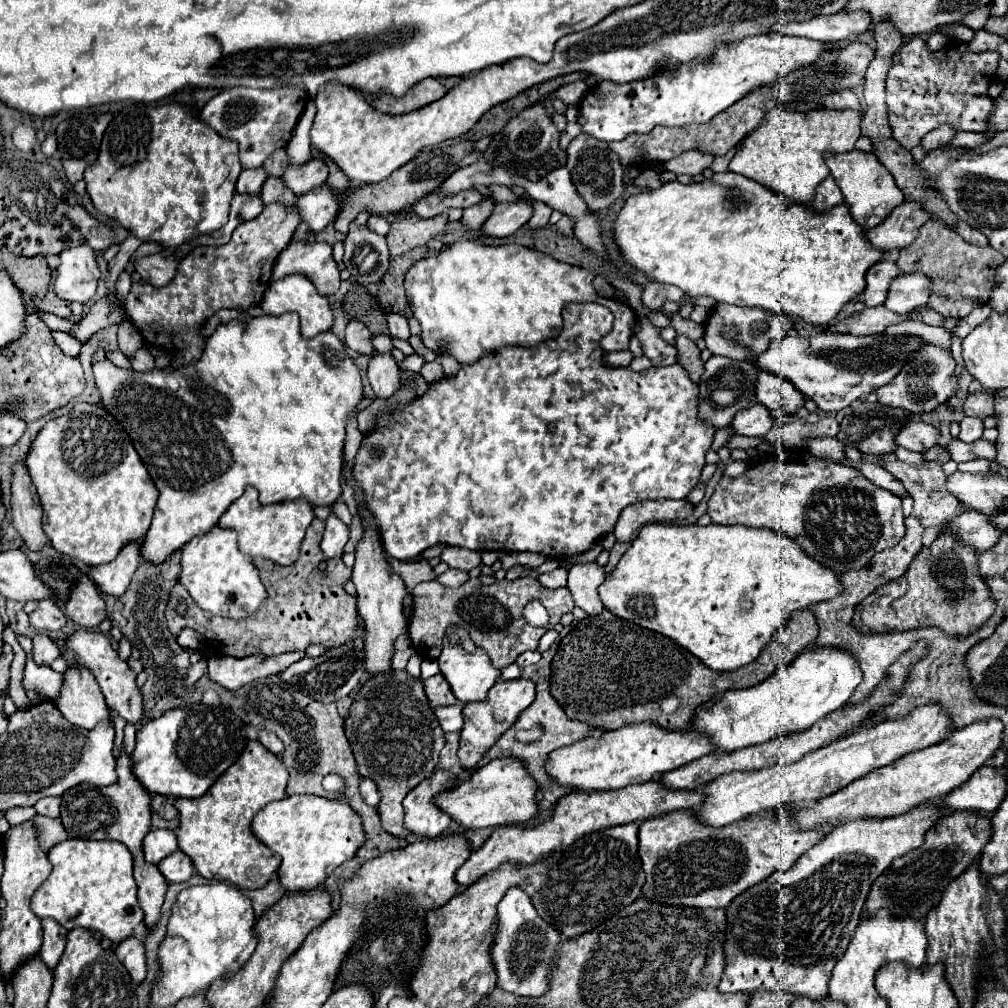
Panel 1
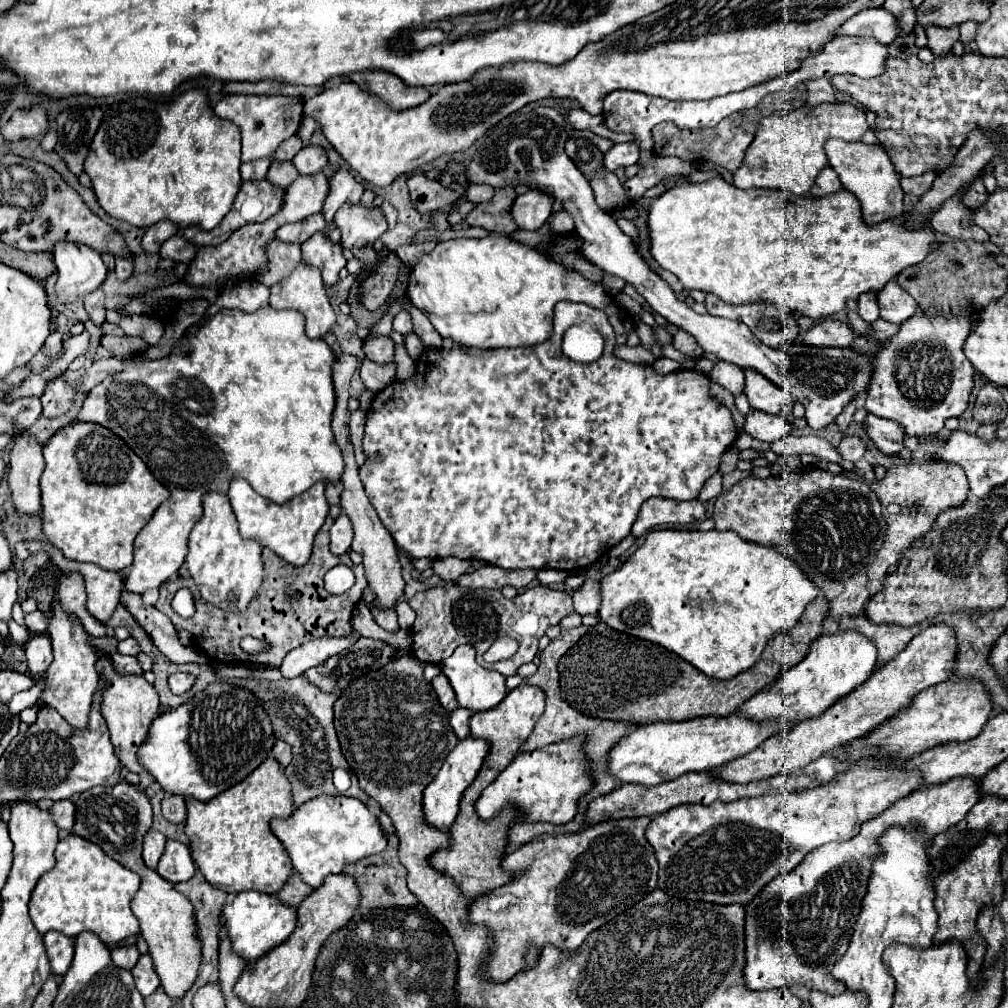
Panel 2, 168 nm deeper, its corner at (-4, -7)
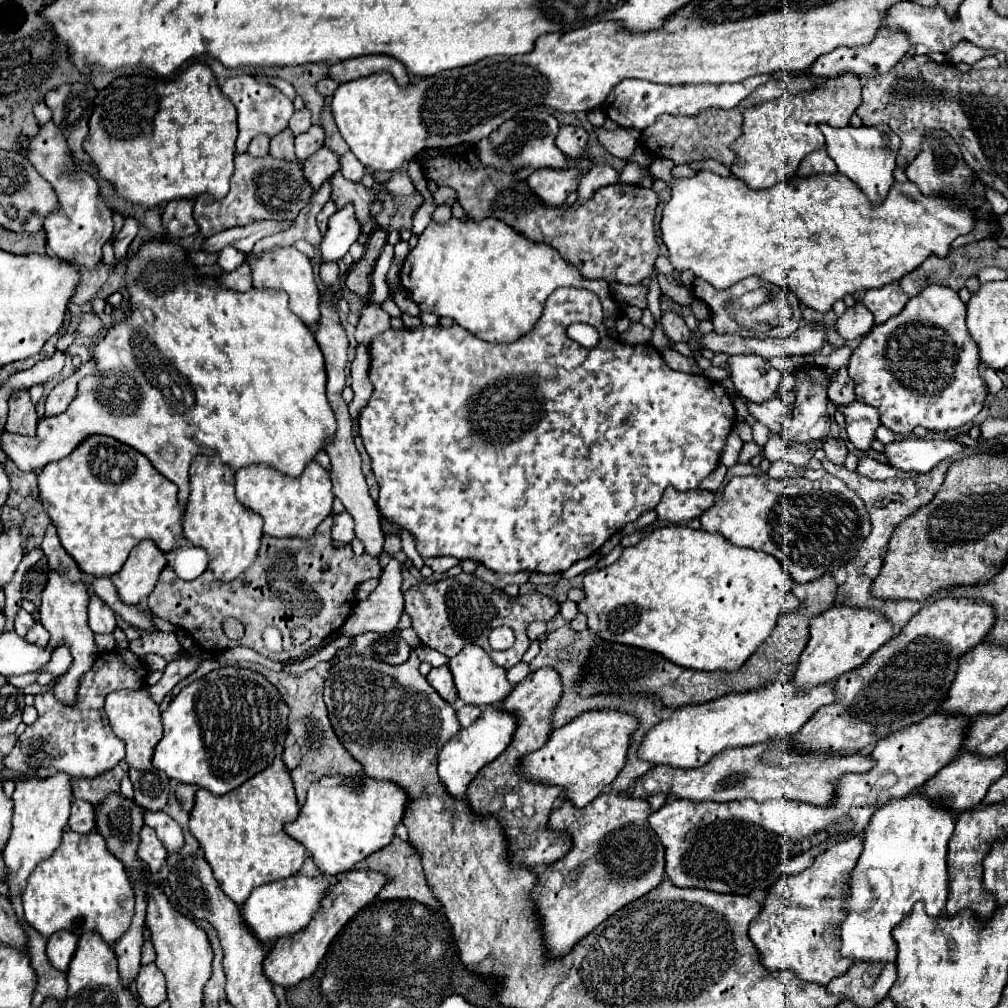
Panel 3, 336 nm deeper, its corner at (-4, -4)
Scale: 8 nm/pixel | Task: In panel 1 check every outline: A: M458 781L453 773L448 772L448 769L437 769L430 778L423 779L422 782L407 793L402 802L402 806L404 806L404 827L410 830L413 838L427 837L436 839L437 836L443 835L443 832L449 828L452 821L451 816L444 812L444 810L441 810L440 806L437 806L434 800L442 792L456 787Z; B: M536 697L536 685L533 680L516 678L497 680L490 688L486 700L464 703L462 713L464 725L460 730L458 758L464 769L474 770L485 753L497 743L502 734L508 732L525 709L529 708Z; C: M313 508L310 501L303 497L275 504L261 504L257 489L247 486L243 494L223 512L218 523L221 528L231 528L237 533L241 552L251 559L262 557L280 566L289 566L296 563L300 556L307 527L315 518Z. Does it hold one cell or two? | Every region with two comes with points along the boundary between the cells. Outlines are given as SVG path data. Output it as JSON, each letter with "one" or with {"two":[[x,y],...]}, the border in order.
{"A":"one","B":"one","C":"one"}

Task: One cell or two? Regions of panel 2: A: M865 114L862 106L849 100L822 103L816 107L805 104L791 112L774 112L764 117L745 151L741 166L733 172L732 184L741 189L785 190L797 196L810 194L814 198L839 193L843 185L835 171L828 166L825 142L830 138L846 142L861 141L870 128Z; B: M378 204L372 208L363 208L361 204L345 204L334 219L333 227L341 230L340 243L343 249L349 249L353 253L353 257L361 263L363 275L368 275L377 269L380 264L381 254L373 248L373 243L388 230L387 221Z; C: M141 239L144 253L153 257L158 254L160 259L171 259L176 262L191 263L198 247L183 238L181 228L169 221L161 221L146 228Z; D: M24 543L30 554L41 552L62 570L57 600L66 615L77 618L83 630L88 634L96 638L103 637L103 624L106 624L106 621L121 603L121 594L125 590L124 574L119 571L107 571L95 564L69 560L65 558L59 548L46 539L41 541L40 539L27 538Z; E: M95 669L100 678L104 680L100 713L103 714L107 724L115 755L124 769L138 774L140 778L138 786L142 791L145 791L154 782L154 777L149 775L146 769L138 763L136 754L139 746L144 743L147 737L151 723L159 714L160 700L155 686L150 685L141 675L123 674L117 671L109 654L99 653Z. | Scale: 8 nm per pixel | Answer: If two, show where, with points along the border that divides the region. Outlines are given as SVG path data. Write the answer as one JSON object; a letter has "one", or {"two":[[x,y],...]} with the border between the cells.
{"A":{"two":[[827,165],[814,179],[814,183],[808,190],[809,193]]},"B":"one","C":{"two":[[180,231],[167,238],[160,245],[158,253]]},"D":{"two":[[63,573],[65,571],[75,571],[80,574],[85,586],[86,609],[103,623]]},"E":"one"}

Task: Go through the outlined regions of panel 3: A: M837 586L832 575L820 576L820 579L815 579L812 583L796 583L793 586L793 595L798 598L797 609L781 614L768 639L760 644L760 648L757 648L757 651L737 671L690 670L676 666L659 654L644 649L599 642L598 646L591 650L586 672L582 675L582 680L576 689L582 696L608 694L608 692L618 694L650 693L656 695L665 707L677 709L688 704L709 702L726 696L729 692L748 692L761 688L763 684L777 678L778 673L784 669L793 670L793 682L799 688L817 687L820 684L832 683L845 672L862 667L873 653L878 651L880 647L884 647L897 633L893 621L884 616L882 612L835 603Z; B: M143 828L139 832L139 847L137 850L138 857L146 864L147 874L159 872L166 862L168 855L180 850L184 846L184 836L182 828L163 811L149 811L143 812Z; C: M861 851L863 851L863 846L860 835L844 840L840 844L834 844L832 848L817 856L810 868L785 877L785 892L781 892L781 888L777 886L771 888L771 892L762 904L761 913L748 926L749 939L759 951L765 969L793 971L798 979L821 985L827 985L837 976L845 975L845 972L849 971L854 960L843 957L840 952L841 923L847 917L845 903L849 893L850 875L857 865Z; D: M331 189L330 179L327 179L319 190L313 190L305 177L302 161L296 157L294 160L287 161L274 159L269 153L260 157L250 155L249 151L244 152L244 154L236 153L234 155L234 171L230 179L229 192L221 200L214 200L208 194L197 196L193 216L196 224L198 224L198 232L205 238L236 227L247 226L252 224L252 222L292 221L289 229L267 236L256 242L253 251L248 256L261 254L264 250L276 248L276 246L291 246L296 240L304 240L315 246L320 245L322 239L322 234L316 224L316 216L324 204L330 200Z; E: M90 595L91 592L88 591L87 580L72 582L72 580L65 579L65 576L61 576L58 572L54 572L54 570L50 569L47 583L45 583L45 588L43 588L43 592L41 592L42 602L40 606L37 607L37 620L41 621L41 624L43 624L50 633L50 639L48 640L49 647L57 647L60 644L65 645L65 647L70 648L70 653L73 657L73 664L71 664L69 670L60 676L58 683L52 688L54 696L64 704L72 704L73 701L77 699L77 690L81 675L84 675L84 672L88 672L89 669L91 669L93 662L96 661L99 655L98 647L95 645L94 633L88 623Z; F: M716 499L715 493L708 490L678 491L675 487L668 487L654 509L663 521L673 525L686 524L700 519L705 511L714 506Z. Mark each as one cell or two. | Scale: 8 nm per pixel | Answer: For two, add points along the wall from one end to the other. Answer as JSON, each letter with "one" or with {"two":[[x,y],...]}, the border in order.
{"A":{"two":[[834,603],[810,620],[808,640],[794,670]]},"B":{"two":[[144,825],[152,828],[168,854]]},"C":"one","D":{"two":[[316,191],[304,207],[292,221]]},"E":"one","F":"one"}

